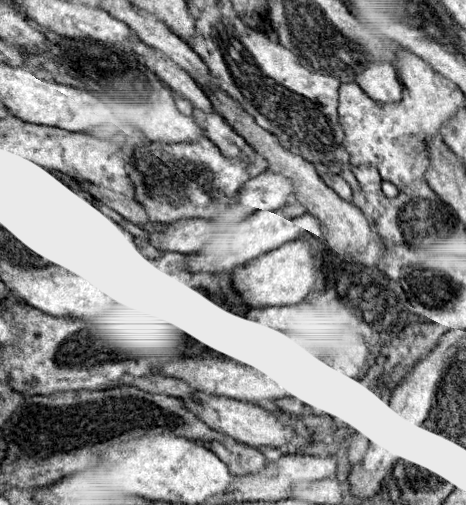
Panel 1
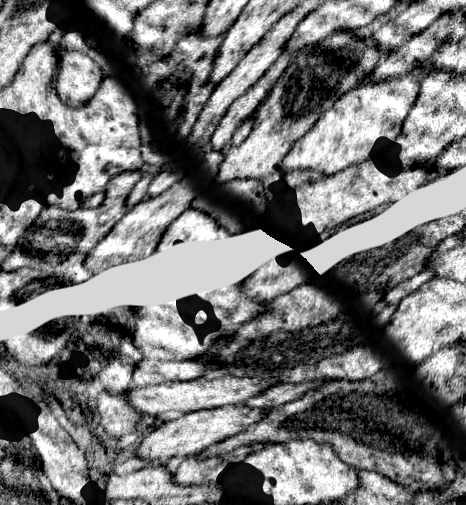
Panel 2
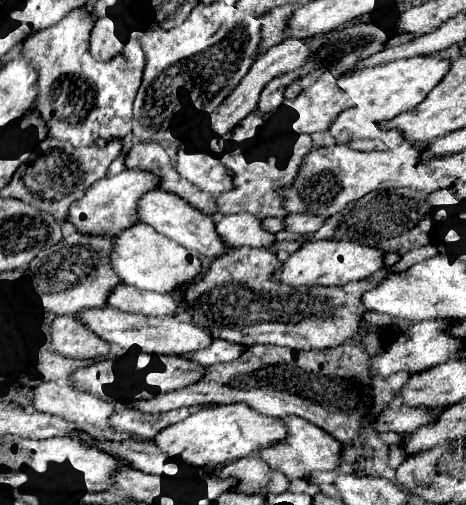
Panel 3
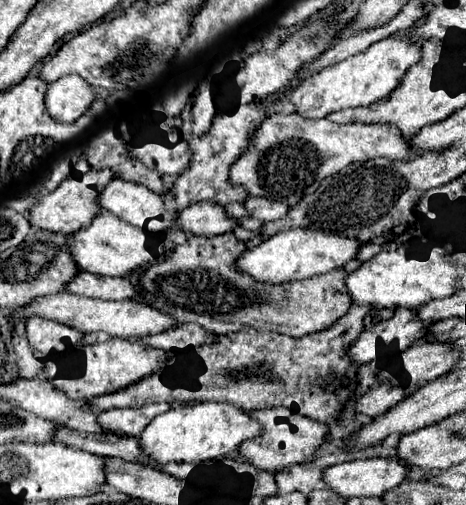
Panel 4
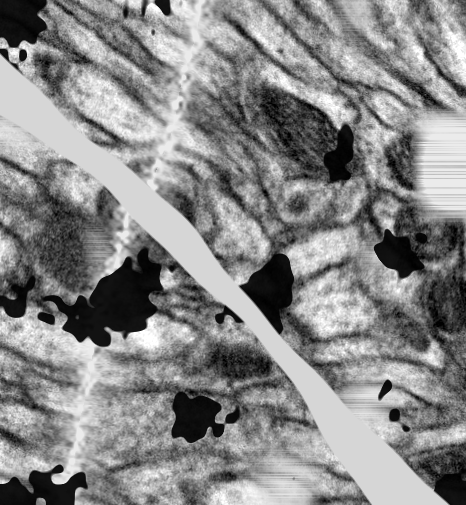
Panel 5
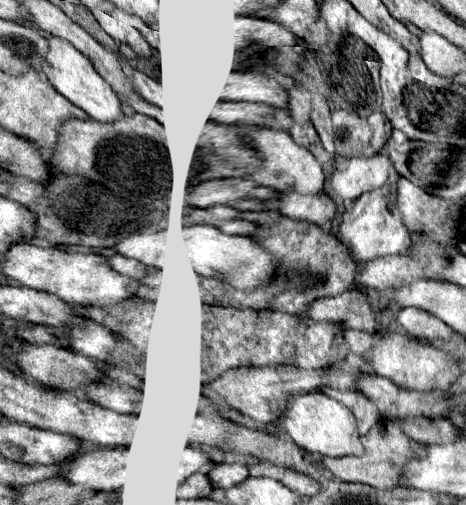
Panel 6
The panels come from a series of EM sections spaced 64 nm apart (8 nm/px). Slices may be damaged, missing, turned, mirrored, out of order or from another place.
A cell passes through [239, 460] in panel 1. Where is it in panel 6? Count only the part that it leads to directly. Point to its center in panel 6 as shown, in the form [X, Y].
[363, 410]

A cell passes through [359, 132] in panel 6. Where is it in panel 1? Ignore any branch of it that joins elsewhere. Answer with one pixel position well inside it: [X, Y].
[265, 192]

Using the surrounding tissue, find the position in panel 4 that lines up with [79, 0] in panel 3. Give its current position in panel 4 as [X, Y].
[33, 57]

